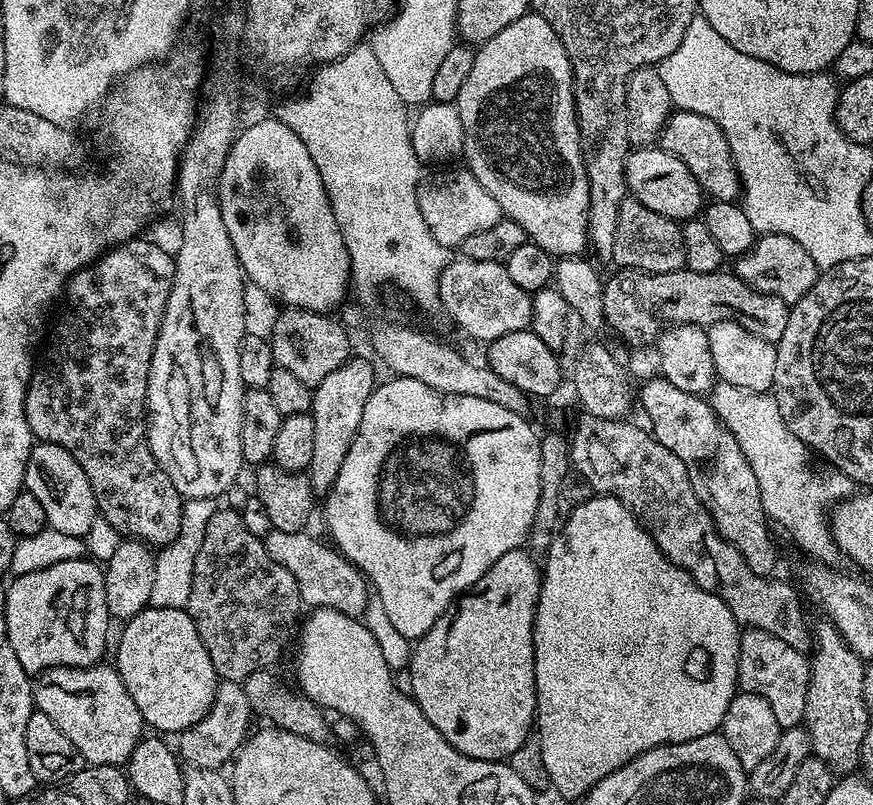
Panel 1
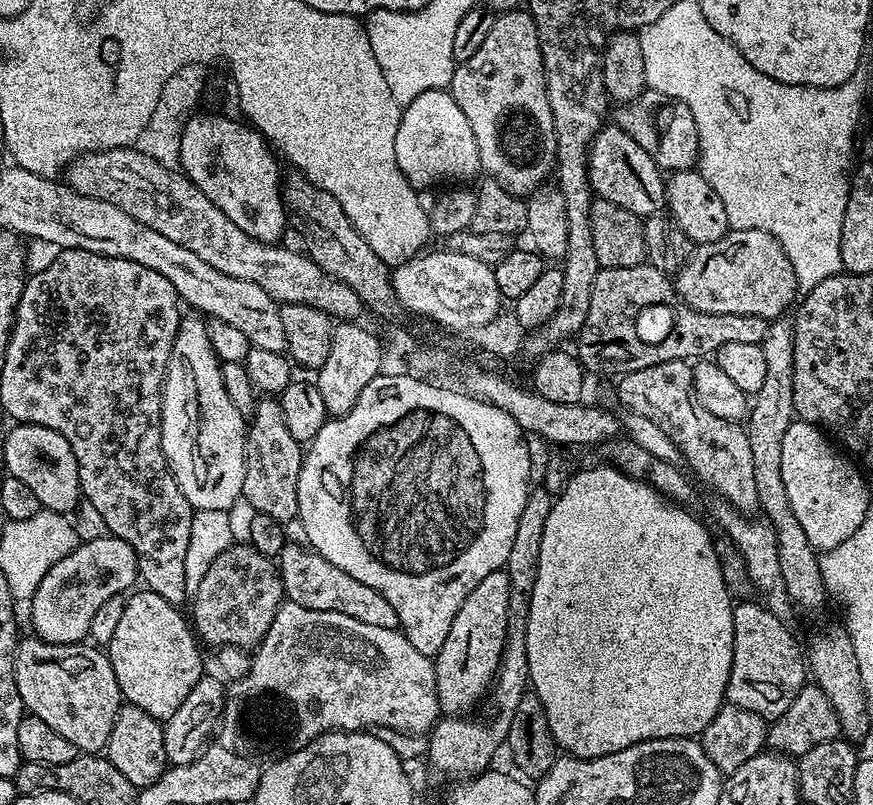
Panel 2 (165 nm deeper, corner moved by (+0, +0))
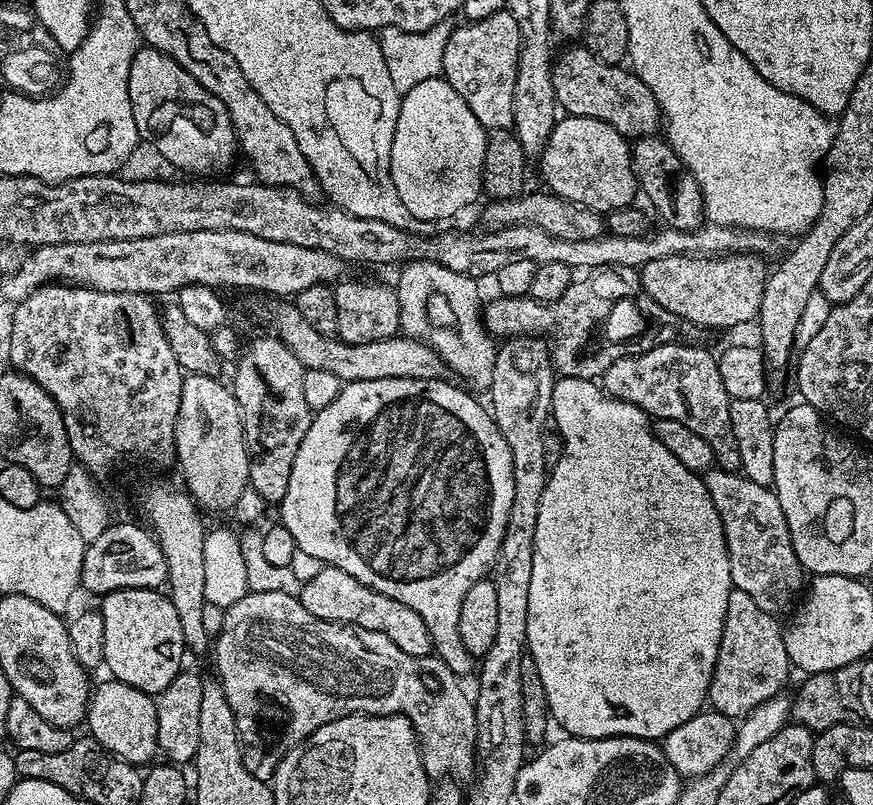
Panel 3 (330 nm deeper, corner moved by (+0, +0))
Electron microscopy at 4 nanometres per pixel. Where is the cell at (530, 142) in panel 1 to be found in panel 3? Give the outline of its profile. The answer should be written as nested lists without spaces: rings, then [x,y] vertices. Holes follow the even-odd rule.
[[[502,11],[490,14],[490,18],[482,18],[475,22],[464,22],[453,27],[450,38],[446,42],[446,54],[442,54],[443,79],[447,80],[460,97],[470,106],[470,114],[478,118],[485,130],[508,130],[513,127],[512,103],[514,102],[514,86],[518,70],[518,54],[520,53],[520,35],[518,22],[514,22],[514,14]]]

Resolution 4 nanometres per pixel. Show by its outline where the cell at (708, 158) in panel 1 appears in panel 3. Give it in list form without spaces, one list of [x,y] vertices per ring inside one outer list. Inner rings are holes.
[[[577,46],[561,56],[559,53],[553,61],[552,81],[557,105],[567,115],[598,118],[598,122],[614,126],[614,130],[629,138],[654,136],[661,131],[662,113],[650,86],[627,67],[594,58],[586,47]]]

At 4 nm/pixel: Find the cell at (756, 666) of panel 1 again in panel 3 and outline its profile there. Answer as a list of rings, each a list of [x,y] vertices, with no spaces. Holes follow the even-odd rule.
[[[733,587],[726,602],[726,622],[712,681],[708,687],[707,703],[723,716],[743,718],[770,698],[785,691],[790,663],[783,642],[781,621],[773,613],[762,610],[749,594]]]

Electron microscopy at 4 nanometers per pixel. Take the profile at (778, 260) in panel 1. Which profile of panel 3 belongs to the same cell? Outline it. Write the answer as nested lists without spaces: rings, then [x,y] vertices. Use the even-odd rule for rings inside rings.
[[[759,255],[671,256],[654,258],[639,269],[640,287],[661,313],[669,312],[700,328],[736,328],[757,319],[762,306],[766,268]]]

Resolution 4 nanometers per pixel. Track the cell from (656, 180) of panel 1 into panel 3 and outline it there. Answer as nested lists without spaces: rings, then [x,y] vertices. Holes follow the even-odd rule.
[[[561,115],[550,134],[550,142],[544,147],[544,153],[538,157],[538,164],[541,174],[544,175],[543,187],[553,196],[561,196],[601,214],[629,207],[635,201],[632,199],[638,196],[629,137],[614,130],[614,126],[606,126],[606,122],[598,122],[598,118]]]

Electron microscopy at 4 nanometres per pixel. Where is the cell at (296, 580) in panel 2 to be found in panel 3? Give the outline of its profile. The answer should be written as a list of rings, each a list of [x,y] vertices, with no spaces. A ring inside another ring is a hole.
[[[327,566],[317,567],[317,572],[309,580],[302,583],[298,599],[314,618],[333,620],[339,624],[354,624],[358,628],[374,630],[378,634],[386,634],[398,650],[406,650],[411,656],[431,656],[434,649],[432,638],[426,622],[422,622],[422,614],[410,610],[410,606],[402,606],[394,598],[386,598],[386,594],[378,594],[370,586],[358,582],[358,578],[350,578],[346,570],[329,568]]]

